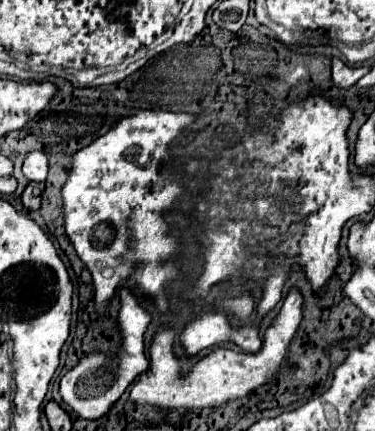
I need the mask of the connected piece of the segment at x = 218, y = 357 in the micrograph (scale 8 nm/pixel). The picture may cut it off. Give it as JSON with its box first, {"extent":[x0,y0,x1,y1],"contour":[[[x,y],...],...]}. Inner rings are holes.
{"extent":[131,289,303,409],"contour":[[[291,289],[281,307],[281,313],[273,321],[273,325],[265,331],[263,347],[259,353],[245,355],[245,353],[235,353],[231,349],[215,349],[211,355],[201,359],[185,377],[181,375],[181,361],[173,353],[175,333],[173,329],[161,327],[149,349],[149,368],[141,375],[137,385],[133,385],[131,389],[131,401],[141,405],[169,407],[169,409],[203,409],[203,407],[219,407],[231,399],[245,397],[255,387],[273,379],[279,367],[285,363],[287,347],[301,323],[301,307],[303,307],[301,293],[297,289]]]}

